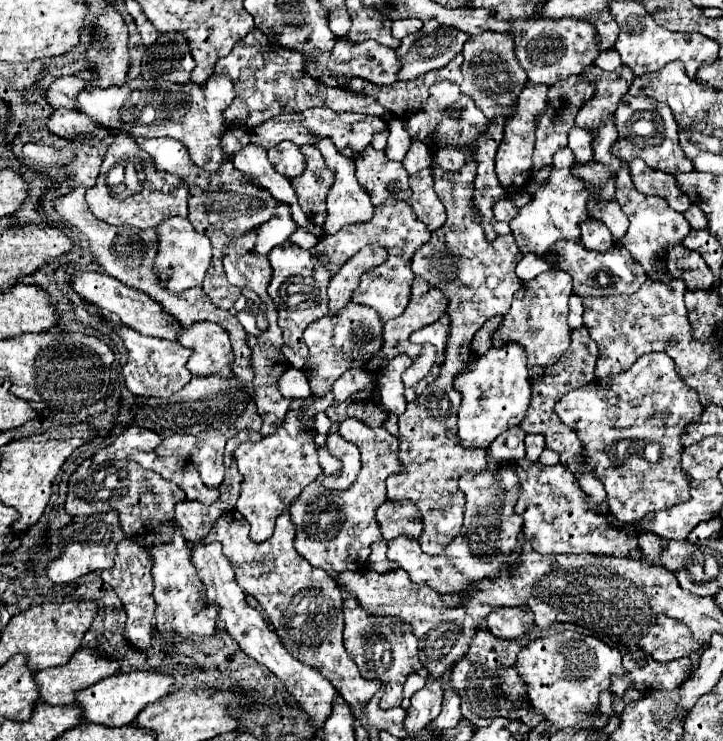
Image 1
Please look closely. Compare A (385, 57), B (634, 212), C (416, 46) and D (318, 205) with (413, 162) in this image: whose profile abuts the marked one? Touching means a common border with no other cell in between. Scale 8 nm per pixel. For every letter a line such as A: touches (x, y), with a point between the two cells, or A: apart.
A: apart
B: apart
C: apart
D: apart

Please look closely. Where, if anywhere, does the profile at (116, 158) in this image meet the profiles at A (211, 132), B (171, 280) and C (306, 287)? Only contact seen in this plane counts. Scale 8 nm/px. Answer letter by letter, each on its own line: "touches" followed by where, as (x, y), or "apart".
A: touches (125, 131)
B: touches (171, 217)
C: apart

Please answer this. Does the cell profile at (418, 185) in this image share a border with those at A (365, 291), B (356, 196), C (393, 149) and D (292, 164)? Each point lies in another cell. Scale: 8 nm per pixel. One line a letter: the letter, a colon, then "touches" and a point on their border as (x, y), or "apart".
A: touches (416, 215)
B: apart
C: apart
D: apart

